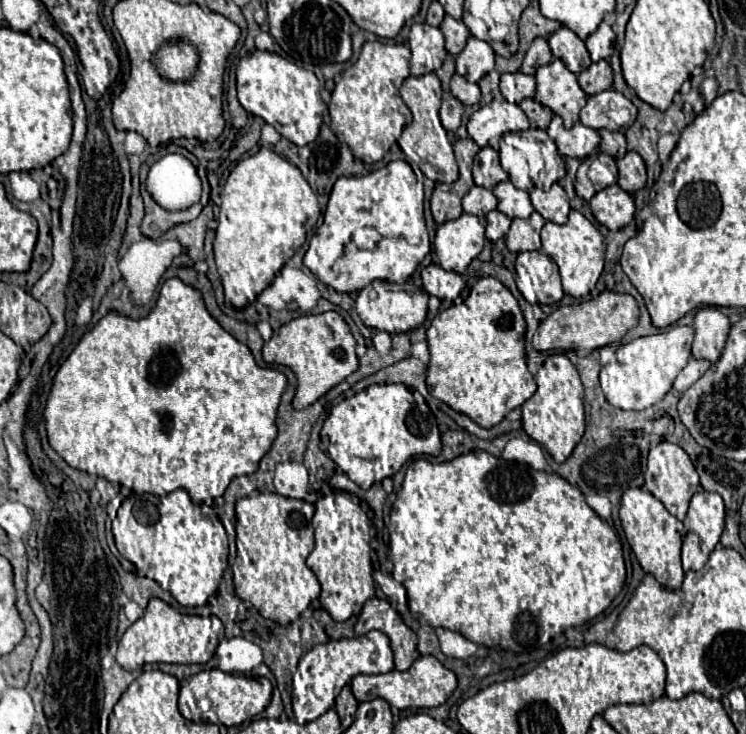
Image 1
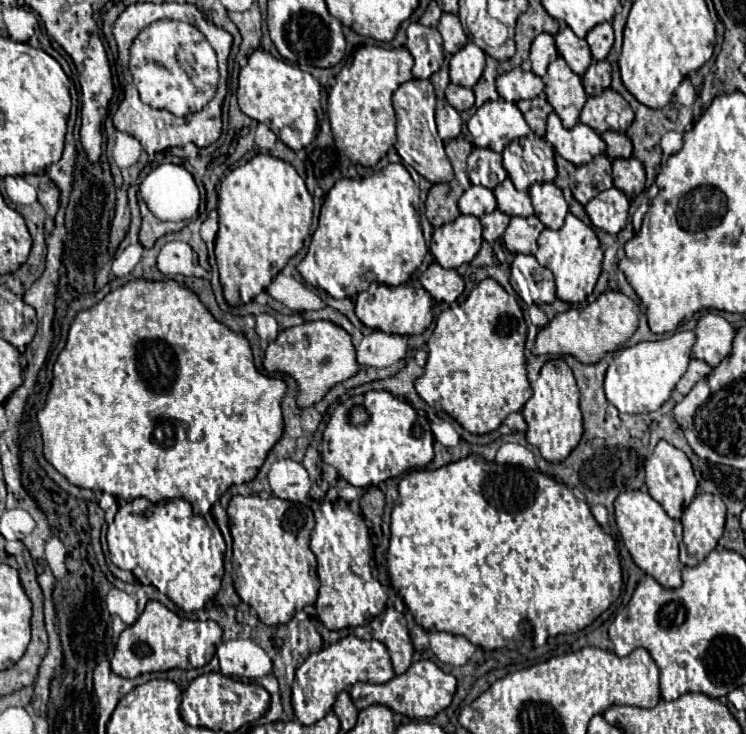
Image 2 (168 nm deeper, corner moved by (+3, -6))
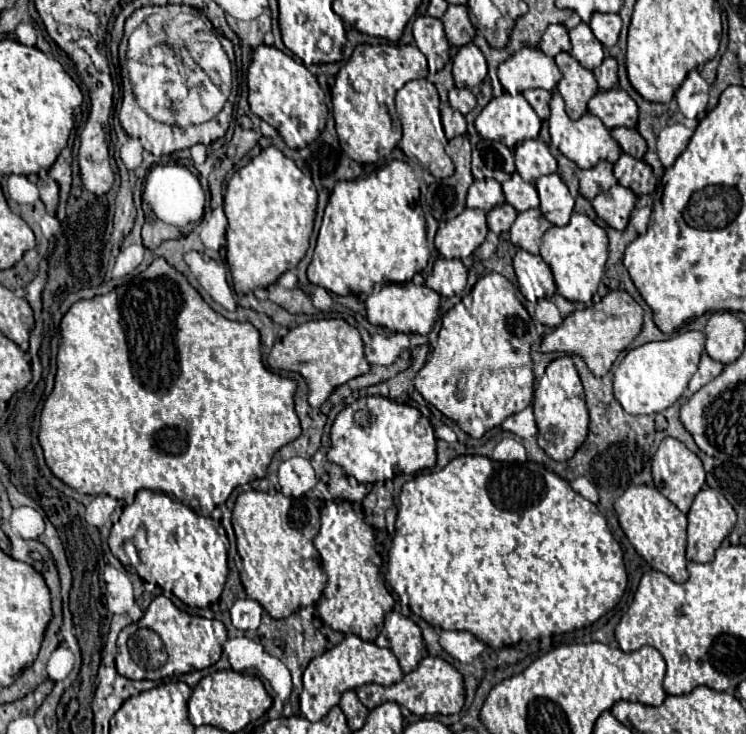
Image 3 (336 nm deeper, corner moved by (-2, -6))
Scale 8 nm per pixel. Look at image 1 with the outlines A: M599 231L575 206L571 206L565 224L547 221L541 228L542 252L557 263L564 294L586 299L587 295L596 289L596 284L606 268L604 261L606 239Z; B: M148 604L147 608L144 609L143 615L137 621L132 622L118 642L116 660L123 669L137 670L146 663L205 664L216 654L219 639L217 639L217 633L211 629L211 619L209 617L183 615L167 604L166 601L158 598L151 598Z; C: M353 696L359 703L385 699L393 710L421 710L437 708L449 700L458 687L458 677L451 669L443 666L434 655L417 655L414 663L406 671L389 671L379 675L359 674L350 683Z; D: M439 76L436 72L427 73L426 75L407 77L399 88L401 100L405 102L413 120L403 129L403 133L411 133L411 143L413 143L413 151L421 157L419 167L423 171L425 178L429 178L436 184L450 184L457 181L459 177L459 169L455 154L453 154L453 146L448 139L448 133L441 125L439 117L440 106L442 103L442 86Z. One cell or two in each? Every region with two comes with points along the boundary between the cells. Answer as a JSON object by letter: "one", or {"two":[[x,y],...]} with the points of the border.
{"A":"one","B":"one","C":"one","D":"one"}

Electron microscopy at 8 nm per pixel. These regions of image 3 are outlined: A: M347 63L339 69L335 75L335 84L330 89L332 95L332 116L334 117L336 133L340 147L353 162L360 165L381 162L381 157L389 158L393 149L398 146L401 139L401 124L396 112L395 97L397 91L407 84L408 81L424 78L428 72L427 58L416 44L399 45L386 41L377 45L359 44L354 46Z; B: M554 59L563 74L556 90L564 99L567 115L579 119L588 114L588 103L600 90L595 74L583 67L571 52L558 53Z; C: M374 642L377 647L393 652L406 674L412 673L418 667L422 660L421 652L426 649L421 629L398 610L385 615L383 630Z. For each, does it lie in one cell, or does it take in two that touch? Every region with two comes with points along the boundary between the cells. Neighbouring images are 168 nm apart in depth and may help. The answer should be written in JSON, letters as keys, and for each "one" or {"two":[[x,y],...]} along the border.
{"A":"one","B":"one","C":"one"}

